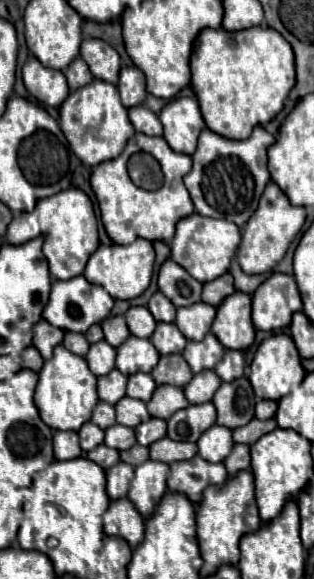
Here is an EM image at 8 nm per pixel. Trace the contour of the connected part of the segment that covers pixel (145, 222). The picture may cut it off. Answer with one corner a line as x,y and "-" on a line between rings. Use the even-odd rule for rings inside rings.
140,132
128,140
124,152
118,158
98,164
92,170
90,184
96,194
98,206
100,206
100,216
102,216
104,228
106,228
108,236
112,238
112,242
130,244
138,236
146,238
146,240
170,242
174,236
176,222
194,212
194,204
192,204
190,194
182,182
184,174
190,168
192,168
192,158
188,154
174,152
162,136
144,136
-
134,152
148,152
160,162
162,172
164,172
164,186
162,188
150,192
150,190
144,190
144,188
138,188
132,184
130,176
126,176
126,160

